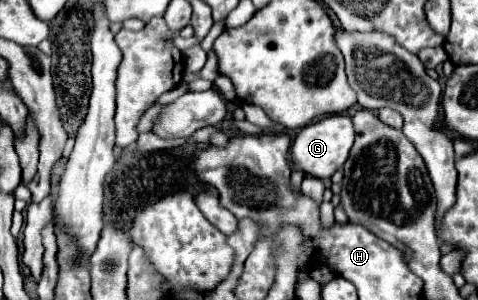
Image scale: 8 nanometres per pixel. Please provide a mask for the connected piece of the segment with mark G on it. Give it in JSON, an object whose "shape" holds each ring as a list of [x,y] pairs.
{"shape":[[[345,114],[325,116],[319,122],[305,126],[297,134],[297,138],[293,140],[293,146],[291,146],[291,156],[293,156],[293,162],[299,168],[303,168],[305,174],[325,180],[325,178],[331,178],[333,172],[345,164],[349,150],[353,146],[353,140],[355,140],[355,130],[353,130],[353,120],[349,116],[345,116]]]}

